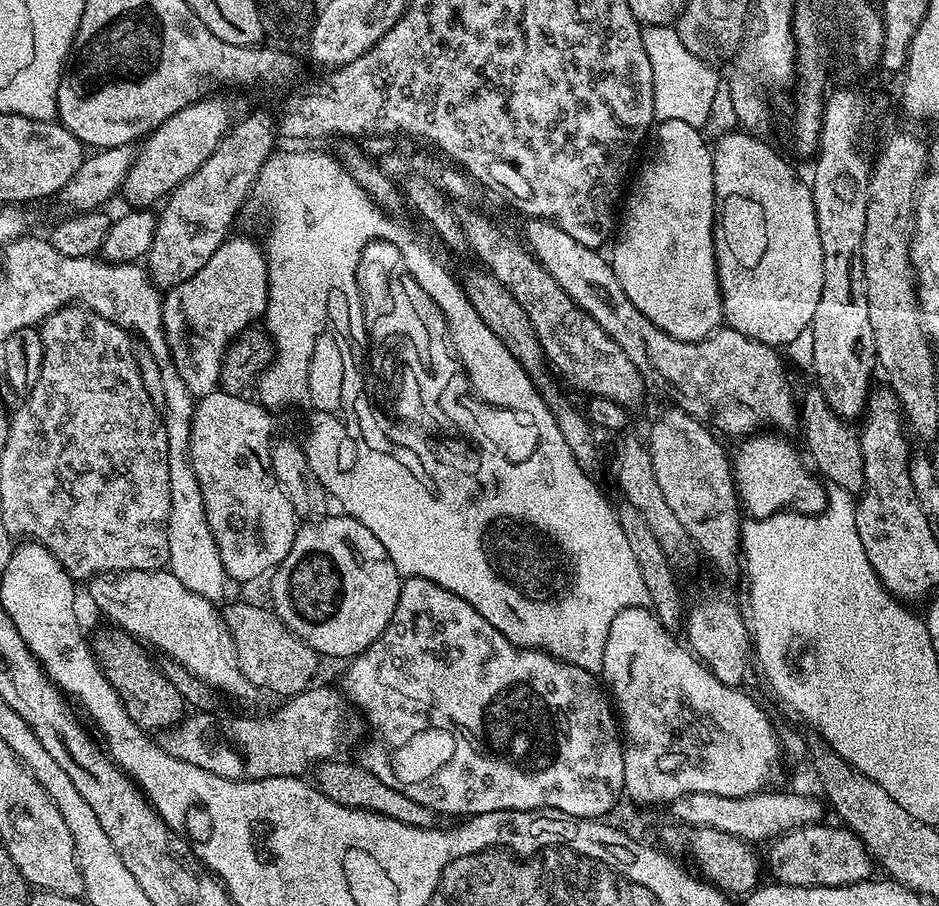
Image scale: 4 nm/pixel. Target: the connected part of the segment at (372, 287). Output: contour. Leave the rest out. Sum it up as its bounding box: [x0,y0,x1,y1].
[353,236,425,350]

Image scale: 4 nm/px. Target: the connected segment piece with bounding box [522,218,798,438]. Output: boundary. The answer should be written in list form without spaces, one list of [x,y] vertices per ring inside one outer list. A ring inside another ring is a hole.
[[[539,218],[525,219],[523,243],[529,252],[536,257],[545,270],[570,294],[570,298],[583,312],[590,314],[622,350],[626,350],[629,358],[637,366],[643,365],[644,356],[648,359],[648,364],[672,387],[672,392],[676,395],[675,403],[686,414],[690,414],[701,424],[711,425],[717,433],[725,432],[728,436],[743,437],[745,434],[755,433],[757,430],[775,430],[780,434],[792,434],[798,428],[798,396],[792,393],[792,384],[788,381],[788,376],[784,373],[786,360],[780,356],[775,347],[771,344],[763,344],[754,338],[746,338],[746,334],[738,334],[738,330],[721,326],[715,332],[710,333],[706,338],[686,342],[685,340],[675,340],[666,330],[654,326],[630,298],[626,298],[626,290],[618,286],[618,278],[614,278],[614,270],[607,259],[600,257],[601,253],[590,246],[582,246],[582,242],[574,242],[566,230],[562,230],[551,220]]]

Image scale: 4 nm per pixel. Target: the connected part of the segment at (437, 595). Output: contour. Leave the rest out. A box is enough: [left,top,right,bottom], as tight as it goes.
[342,576,624,818]

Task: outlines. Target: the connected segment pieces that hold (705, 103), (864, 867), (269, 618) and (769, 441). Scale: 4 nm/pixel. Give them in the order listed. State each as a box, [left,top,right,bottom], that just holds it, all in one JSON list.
[[642,25,722,129],[766,822,874,888],[222,604,321,698],[731,434,828,520]]

